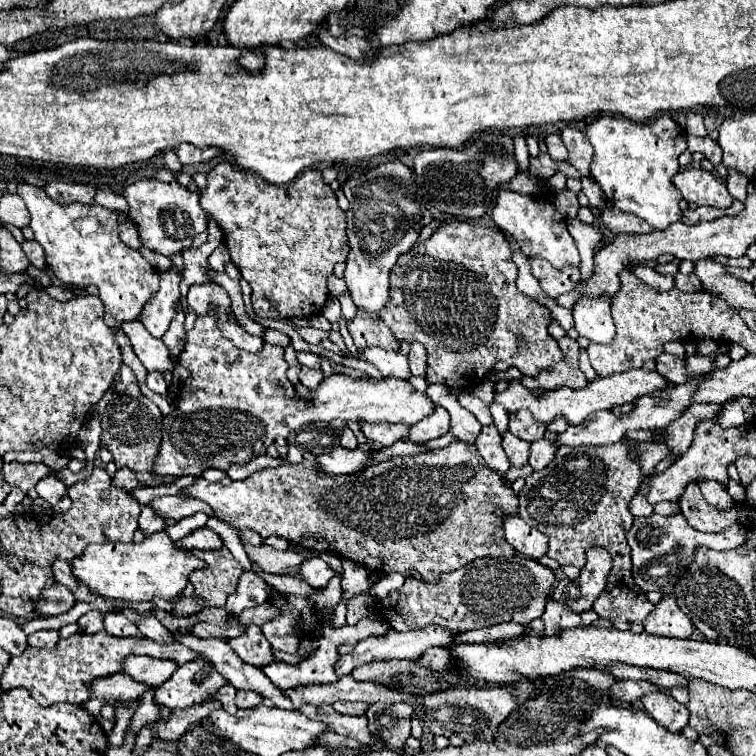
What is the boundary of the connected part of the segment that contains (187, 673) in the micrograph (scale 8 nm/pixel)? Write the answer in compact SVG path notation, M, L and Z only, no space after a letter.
M199 659L177 667L171 679L155 689L155 703L167 705L171 709L185 709L193 703L201 703L209 693L227 685L223 675L219 675L215 669L209 669L209 675L203 683L193 683L195 673L203 669L207 663L207 659Z

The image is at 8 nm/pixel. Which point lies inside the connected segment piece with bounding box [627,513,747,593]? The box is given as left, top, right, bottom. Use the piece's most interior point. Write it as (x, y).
(662, 547)

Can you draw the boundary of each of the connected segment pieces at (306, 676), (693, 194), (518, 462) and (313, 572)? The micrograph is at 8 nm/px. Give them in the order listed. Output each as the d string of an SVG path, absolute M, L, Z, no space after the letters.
M361 619L359 623L355 623L355 625L343 625L343 627L337 627L337 629L331 629L331 627L323 627L319 633L317 633L317 639L319 639L319 647L317 647L317 651L309 657L309 659L305 659L305 661L301 661L301 663L297 663L297 665L287 665L287 663L281 663L281 661L273 661L273 663L269 663L267 667L263 667L263 673L277 685L277 687L281 687L283 691L287 691L287 689L295 689L295 687L299 687L299 685L329 685L329 683L335 683L339 677L337 675L333 675L333 663L335 663L335 659L337 659L337 647L341 645L341 643L357 643L357 641L361 641L361 639L365 639L365 637L371 637L371 635L385 635L389 629L385 627L385 623L381 621L371 621L371 619Z
M685 169L677 173L675 187L689 203L723 207L723 209L727 209L733 203L733 197L727 191L727 185L703 169Z
M509 431L503 435L503 449L511 461L513 467L523 467L527 465L527 459L529 459L529 443L511 435Z
M311 557L311 559L305 559L299 565L299 577L305 583L309 583L311 587L321 589L321 587L325 587L329 583L329 579L333 577L333 571L321 557Z

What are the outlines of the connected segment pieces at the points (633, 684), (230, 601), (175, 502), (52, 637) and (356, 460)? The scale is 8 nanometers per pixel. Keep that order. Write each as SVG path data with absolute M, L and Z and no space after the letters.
M617 681L613 687L611 687L611 693L625 701L625 703L633 703L637 699L641 699L643 695L649 695L649 693L657 693L661 691L661 687L657 687L655 683L651 681Z
M251 571L243 573L237 585L237 591L227 597L227 605L225 605L227 613L239 615L247 607L257 607L265 603L269 599L265 587L267 587L265 581L257 573L251 573Z
M175 495L175 497L157 497L151 501L153 509L165 517L173 517L173 519L183 519L189 517L197 511L203 511L209 517L215 517L215 513L211 511L211 507L207 503L203 503L201 499L195 497L187 497L187 495Z
M47 629L47 631L37 631L33 635L29 635L29 645L31 647L45 647L45 649L53 649L59 641L59 631L55 629Z
M335 447L335 451L329 451L325 455L317 457L317 463L321 465L321 471L331 475L343 475L343 473L357 473L373 459L375 451L363 451L363 449L345 449Z

